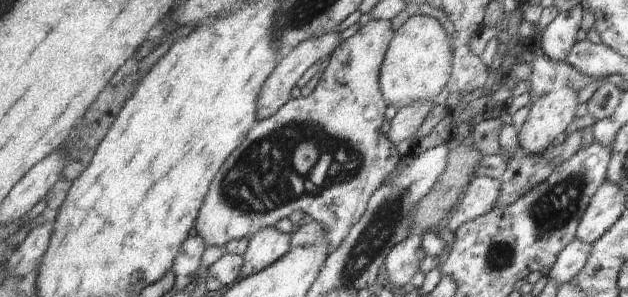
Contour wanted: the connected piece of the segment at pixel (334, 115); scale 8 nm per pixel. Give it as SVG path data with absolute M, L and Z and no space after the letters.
M371 19L357 33L345 40L330 56L329 64L323 76L310 95L291 99L286 105L283 105L282 109L279 109L278 113L275 113L272 117L258 120L254 124L247 140L243 141L243 145L227 159L226 165L223 165L218 176L212 182L210 193L206 196L206 201L199 213L198 221L195 223L194 228L207 245L227 246L227 243L232 240L251 239L263 229L275 228L275 225L281 219L288 218L293 211L304 212L306 215L311 216L314 221L317 221L324 228L326 239L330 242L333 250L337 250L343 245L351 231L355 228L355 225L361 221L363 215L367 212L371 197L383 186L385 179L391 173L395 173L395 169L397 169L397 165L401 161L398 147L381 133L381 125L385 121L385 111L387 111L388 107L380 87L382 66L386 61L386 54L390 49L395 33L396 31L393 31L391 28L391 21Z

